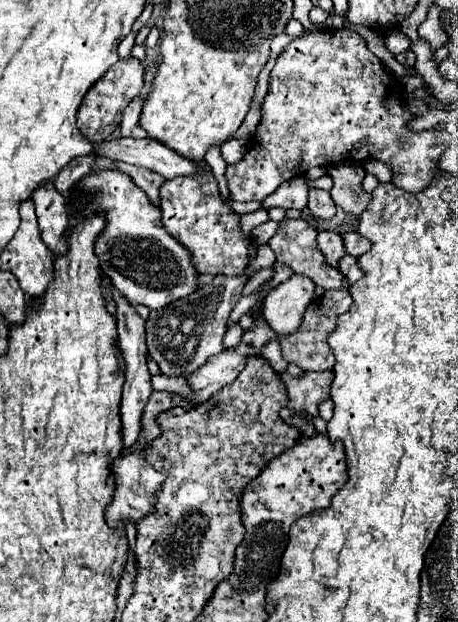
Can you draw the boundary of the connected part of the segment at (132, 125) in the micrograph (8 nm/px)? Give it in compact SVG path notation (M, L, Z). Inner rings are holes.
M141 95L139 99L133 99L129 103L129 107L123 111L123 119L119 123L121 137L147 137L147 133L139 125L139 115L141 115L143 101L145 101L145 95Z

